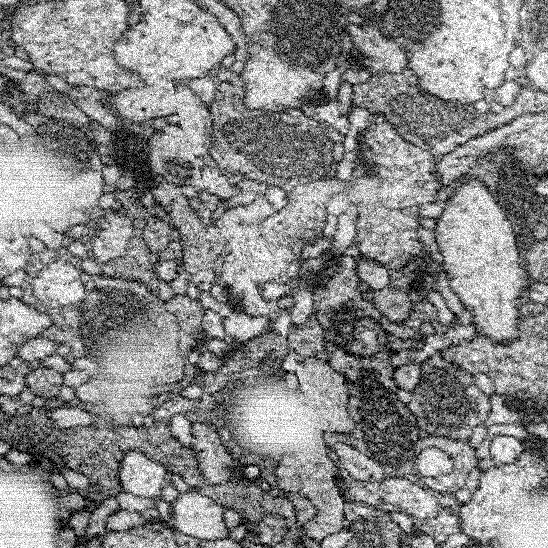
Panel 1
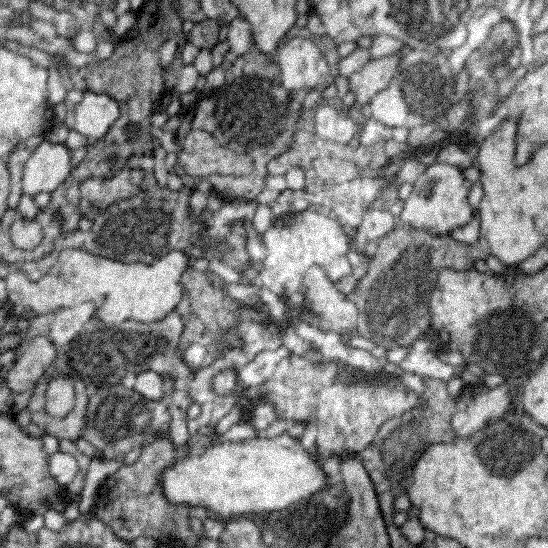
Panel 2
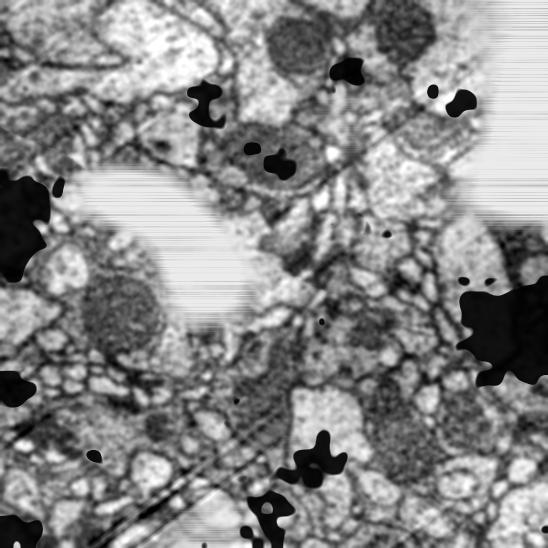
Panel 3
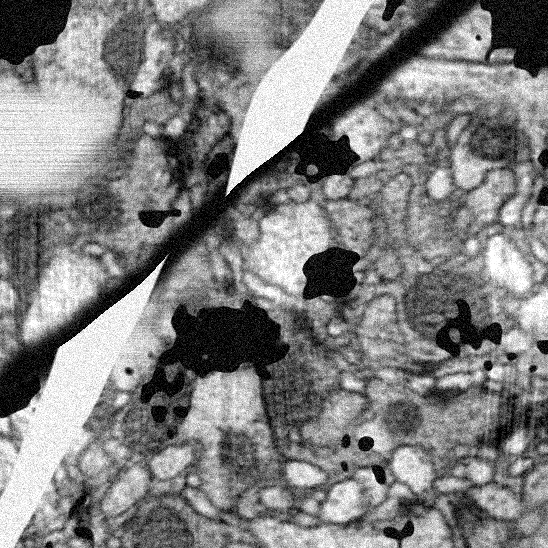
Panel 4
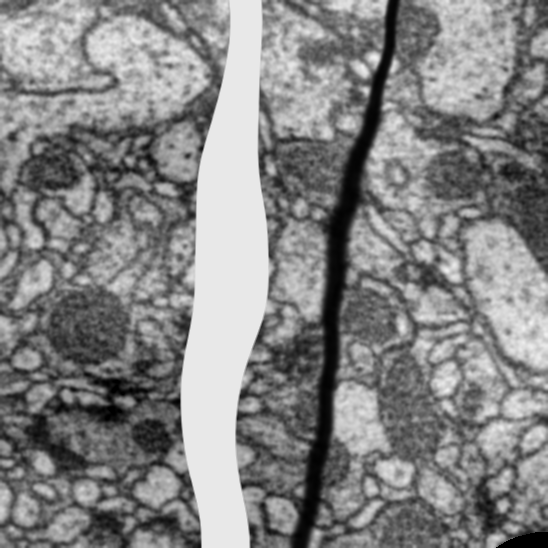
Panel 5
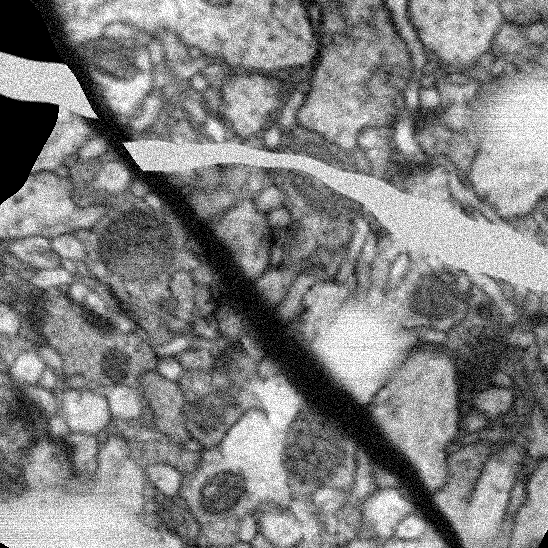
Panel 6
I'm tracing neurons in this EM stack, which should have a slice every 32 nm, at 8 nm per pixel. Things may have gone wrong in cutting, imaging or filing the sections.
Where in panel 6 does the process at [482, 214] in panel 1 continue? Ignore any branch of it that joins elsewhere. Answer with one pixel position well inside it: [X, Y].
[409, 428]

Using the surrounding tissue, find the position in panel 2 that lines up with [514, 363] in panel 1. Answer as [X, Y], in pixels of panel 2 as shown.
[145, 492]

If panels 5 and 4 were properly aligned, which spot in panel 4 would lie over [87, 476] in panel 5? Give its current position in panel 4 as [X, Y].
[476, 455]

